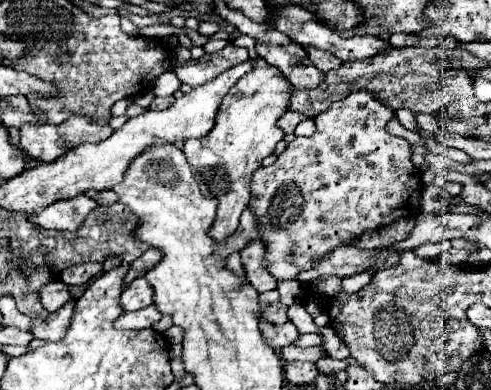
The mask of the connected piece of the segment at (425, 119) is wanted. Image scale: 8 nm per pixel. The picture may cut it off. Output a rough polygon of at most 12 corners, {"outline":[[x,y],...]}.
{"outline":[[416,114],[418,126],[426,132],[440,132],[432,114]]}

